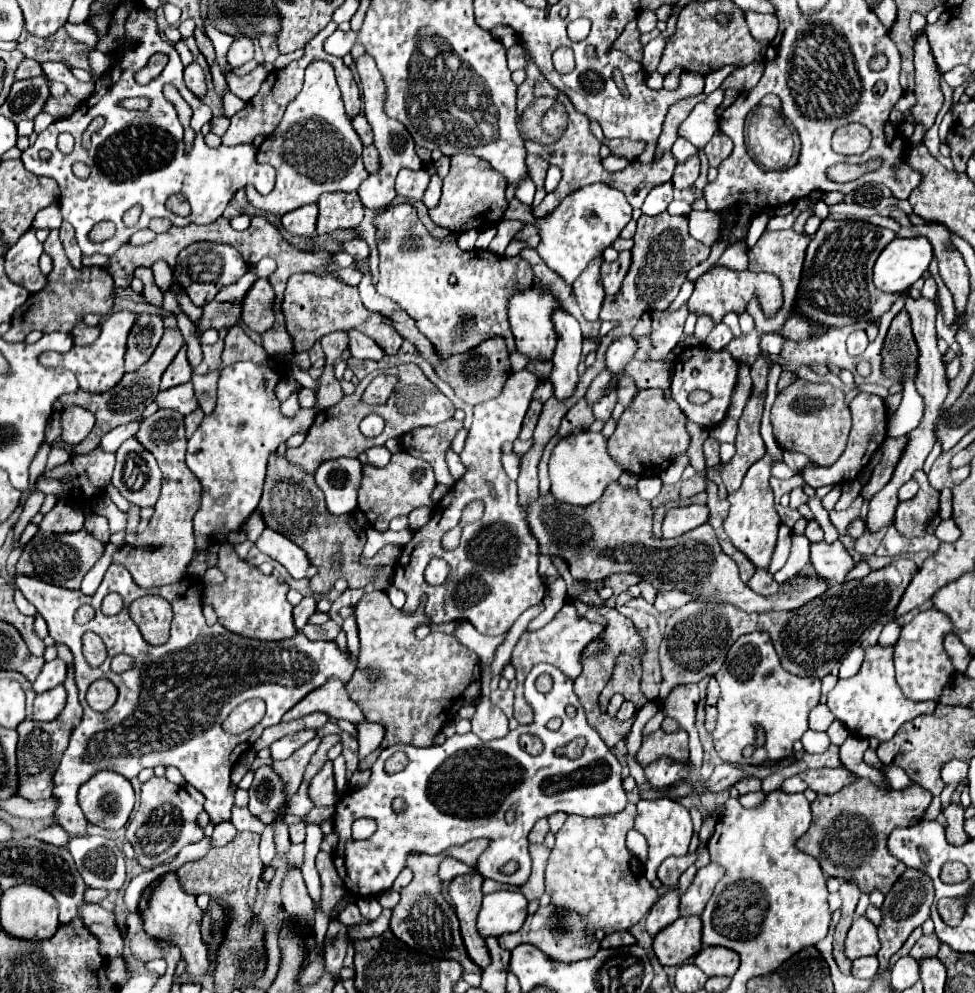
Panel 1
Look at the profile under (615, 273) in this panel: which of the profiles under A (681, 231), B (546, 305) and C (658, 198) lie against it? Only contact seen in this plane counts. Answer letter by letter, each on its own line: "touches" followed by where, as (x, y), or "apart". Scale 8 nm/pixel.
A: touches (625, 277)
B: apart
C: apart

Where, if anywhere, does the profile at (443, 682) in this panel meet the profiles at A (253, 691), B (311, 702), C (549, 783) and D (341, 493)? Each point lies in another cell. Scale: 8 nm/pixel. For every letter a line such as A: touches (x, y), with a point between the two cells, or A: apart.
A: touches (354, 671)
B: touches (354, 703)
C: touches (407, 744)
D: apart

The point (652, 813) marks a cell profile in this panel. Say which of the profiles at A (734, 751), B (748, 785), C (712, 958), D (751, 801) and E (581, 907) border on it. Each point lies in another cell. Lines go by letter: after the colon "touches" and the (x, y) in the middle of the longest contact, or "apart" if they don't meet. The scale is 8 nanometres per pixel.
A: apart
B: apart
C: apart
D: apart
E: touches (635, 816)

